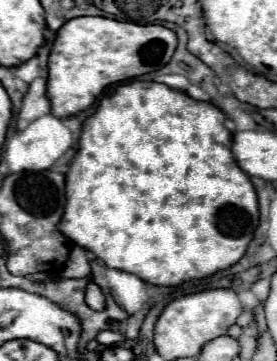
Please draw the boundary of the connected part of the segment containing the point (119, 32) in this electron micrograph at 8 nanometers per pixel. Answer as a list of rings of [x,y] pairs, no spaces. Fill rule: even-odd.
[[[81,16],[67,20],[59,28],[49,54],[47,92],[51,114],[57,118],[67,118],[87,110],[107,86],[121,84],[167,66],[175,48],[177,36],[165,26],[139,26],[133,22],[117,22],[101,16]]]

